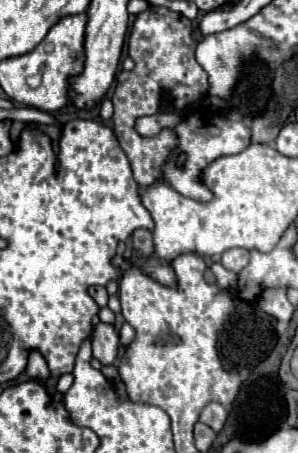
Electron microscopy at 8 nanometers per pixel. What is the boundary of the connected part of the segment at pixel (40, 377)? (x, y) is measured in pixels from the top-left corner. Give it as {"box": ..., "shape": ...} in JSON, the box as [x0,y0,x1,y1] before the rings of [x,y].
{"box":[25,351,49,381],"shape":[[[29,351],[29,357],[27,357],[27,369],[25,373],[35,379],[35,381],[45,381],[49,377],[49,369],[47,369],[47,361],[43,359],[43,355],[39,351]]]}

